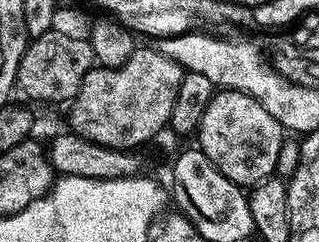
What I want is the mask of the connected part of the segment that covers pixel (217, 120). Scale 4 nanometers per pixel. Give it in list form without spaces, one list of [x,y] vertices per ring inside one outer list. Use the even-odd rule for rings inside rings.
[[[220,89],[212,96],[212,100],[204,115],[201,116],[197,129],[198,149],[204,156],[233,184],[250,188],[266,178],[272,177],[279,166],[279,157],[283,154],[283,125],[252,94],[240,90]]]

